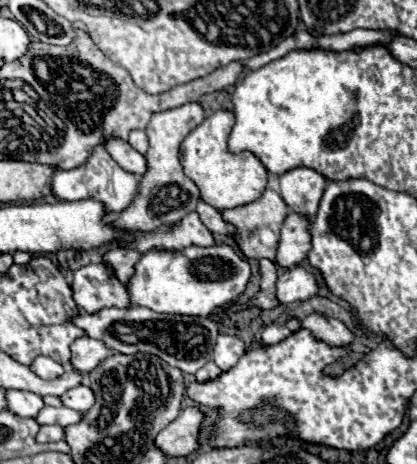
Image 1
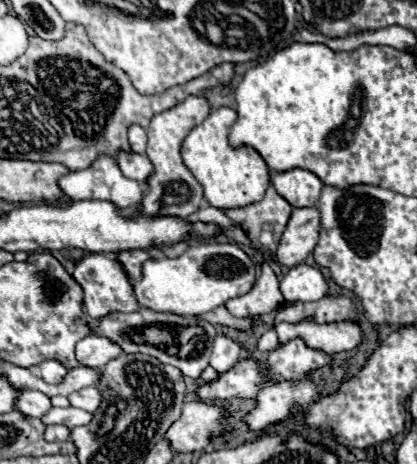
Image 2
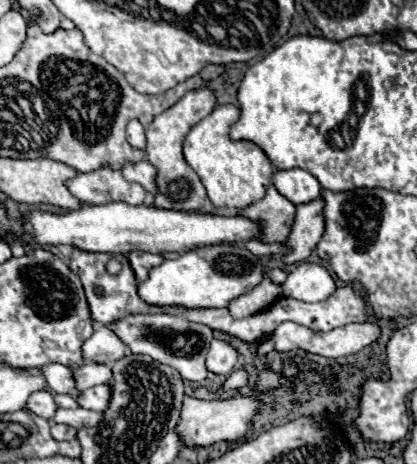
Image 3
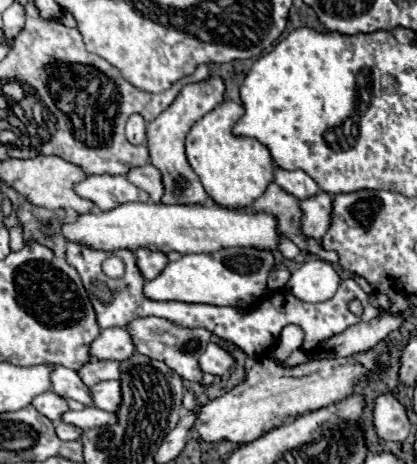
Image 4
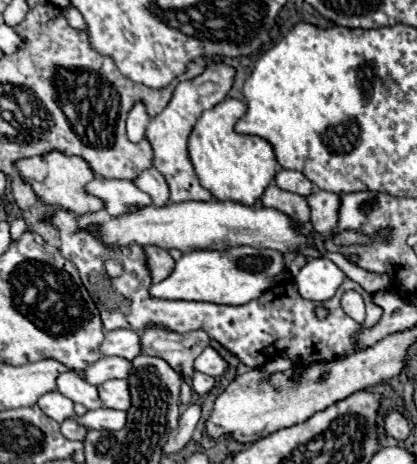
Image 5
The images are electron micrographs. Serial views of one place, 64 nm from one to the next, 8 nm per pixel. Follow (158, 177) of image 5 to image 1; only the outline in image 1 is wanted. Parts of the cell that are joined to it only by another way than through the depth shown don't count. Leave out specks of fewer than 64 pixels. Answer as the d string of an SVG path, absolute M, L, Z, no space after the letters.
M112 136L112 138L106 138L104 140L104 148L106 152L128 172L132 174L144 174L144 168L146 168L146 160L140 152L136 152L128 140L124 138L118 138L118 136Z

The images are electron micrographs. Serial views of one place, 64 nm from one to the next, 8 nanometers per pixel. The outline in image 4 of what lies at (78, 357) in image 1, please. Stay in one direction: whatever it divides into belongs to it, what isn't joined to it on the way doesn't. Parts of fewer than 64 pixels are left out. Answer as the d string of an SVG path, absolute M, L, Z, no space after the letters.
M104 328L100 336L90 344L90 356L98 360L122 362L134 354L132 338L124 328Z

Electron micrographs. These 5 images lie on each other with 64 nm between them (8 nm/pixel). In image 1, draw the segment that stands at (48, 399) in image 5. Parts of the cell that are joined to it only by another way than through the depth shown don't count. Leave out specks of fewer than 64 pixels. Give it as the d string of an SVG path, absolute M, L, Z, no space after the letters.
M6 390L6 406L10 412L22 418L34 418L38 410L44 406L42 398L32 392L22 390Z

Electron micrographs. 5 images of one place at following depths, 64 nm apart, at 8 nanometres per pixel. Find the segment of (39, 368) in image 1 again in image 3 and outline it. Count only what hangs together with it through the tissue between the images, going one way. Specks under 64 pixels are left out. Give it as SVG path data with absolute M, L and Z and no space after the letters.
M46 364L42 366L42 374L48 382L48 386L58 392L58 394L76 394L76 388L74 388L74 380L72 380L72 370L62 366L62 364Z

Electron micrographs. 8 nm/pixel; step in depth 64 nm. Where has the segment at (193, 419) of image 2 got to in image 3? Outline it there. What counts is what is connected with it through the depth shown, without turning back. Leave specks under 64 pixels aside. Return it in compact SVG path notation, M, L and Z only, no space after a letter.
M186 396L182 406L182 416L176 426L176 434L188 448L192 446L210 446L222 440L240 440L248 430L252 414L258 412L258 404L252 398L230 398L230 400L196 400Z

